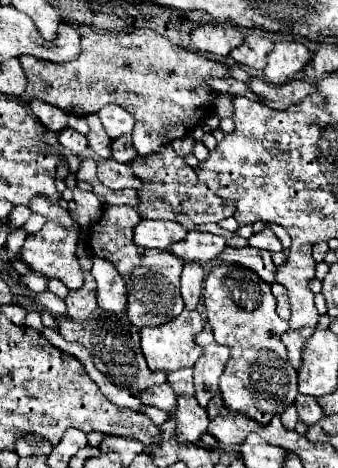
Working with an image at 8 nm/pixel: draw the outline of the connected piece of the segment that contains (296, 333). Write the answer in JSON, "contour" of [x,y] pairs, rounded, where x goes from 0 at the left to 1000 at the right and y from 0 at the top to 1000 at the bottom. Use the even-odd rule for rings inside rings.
{"contour":[[[852,703],[840,716],[834,716],[834,733],[846,737],[852,746],[852,771],[882,788],[888,784],[888,754],[893,754],[893,741],[905,733],[905,724],[929,712],[929,703]]]}

